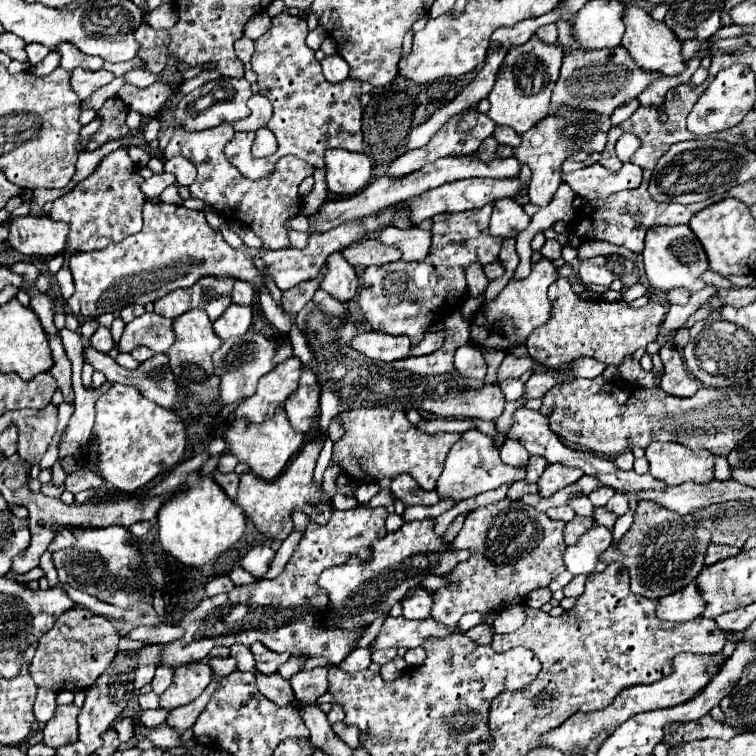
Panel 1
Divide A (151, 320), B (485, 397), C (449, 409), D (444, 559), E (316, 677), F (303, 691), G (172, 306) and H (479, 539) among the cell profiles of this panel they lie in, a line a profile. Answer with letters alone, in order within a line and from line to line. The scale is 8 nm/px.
A
B C
D
E F
G
H

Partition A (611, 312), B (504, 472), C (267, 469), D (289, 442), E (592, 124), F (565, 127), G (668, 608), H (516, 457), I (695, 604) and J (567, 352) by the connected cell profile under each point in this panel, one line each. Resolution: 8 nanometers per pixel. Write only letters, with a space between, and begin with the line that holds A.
A J
B
C D
E F
G I
H

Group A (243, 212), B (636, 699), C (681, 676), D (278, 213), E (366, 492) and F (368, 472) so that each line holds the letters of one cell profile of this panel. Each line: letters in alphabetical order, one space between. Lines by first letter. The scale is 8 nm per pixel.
A D
B C
E
F

